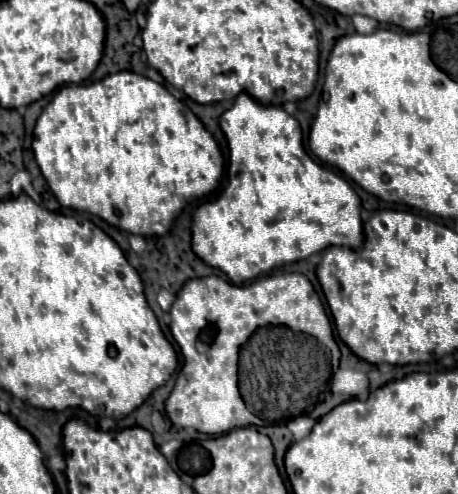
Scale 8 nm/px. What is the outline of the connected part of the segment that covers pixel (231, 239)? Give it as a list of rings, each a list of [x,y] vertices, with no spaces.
[[[240,94],[234,106],[220,118],[230,146],[228,186],[218,198],[204,202],[192,218],[192,250],[210,266],[220,268],[232,282],[240,284],[276,266],[304,260],[328,246],[358,250],[364,242],[360,198],[350,184],[330,166],[314,162],[304,150],[302,128],[296,118],[280,106],[262,106],[248,94]]]

